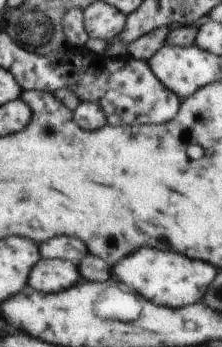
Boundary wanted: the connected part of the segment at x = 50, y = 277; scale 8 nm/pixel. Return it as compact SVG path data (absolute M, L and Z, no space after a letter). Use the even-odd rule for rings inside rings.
M44 259L36 269L32 269L32 281L28 281L28 285L38 291L56 293L76 285L78 281L82 281L82 274L72 261Z

